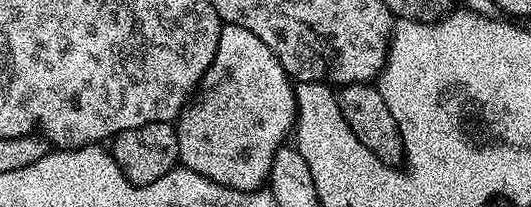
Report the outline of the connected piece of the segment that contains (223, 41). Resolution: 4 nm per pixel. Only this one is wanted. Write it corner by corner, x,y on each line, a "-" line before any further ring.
224,24
219,33
215,57
175,123
180,162
224,187
233,187
237,191
264,188
276,151
288,140
285,139
288,135
290,138
299,118
297,95
293,92
292,85
294,86
285,71
285,65
277,60
277,54
270,47
255,37
255,33
239,25

